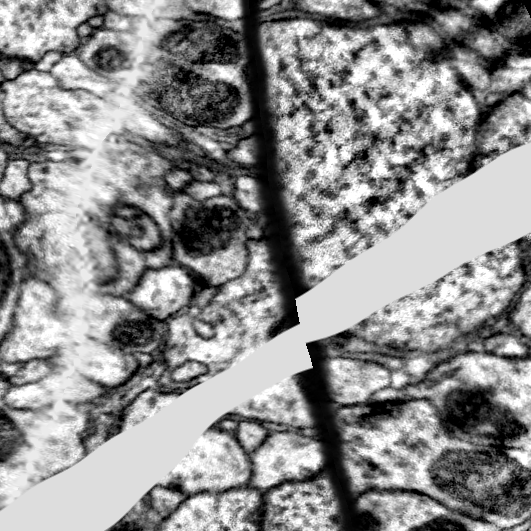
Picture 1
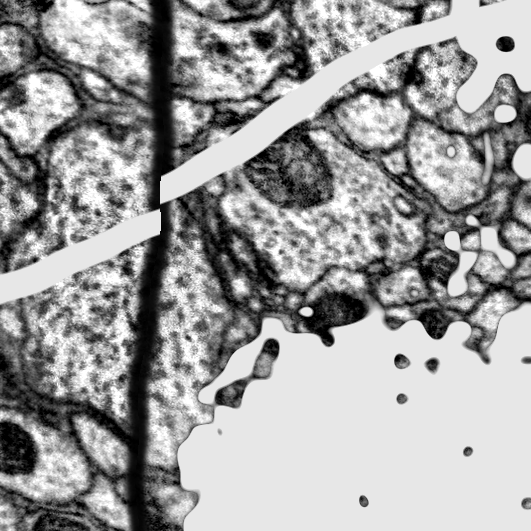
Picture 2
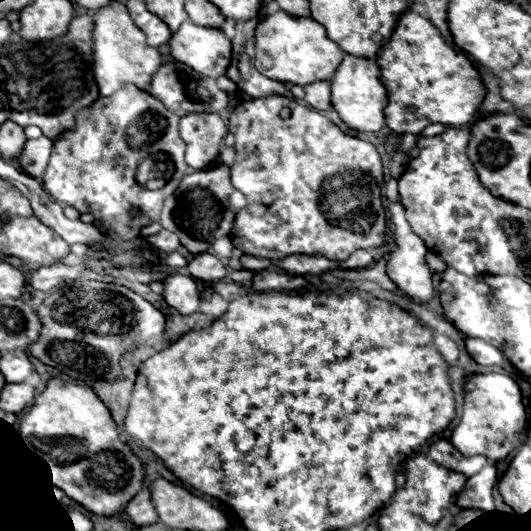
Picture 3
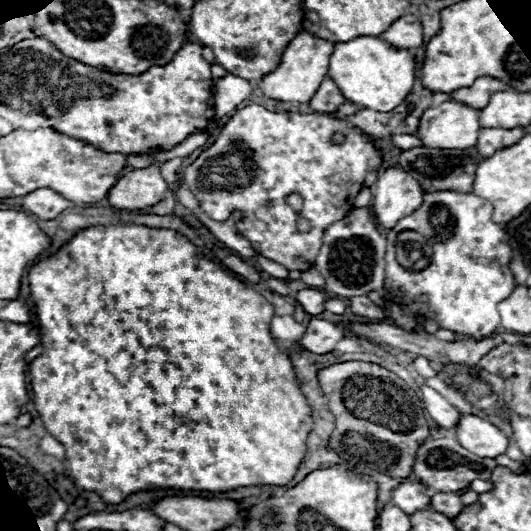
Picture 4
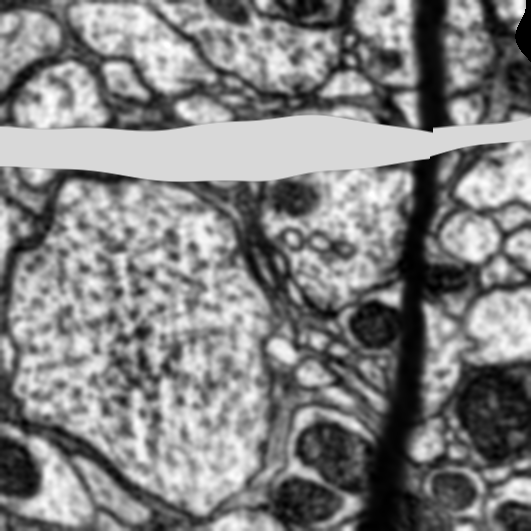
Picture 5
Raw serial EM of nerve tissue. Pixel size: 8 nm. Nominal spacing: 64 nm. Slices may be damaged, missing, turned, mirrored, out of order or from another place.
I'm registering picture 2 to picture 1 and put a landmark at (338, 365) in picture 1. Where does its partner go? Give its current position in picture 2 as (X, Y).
(180, 138)

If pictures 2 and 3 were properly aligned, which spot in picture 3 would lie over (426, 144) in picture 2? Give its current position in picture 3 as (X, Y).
(325, 63)

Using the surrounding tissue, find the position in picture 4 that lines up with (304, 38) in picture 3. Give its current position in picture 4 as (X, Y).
(367, 58)

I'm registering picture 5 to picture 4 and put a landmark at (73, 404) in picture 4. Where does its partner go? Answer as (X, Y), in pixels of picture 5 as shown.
(42, 314)

